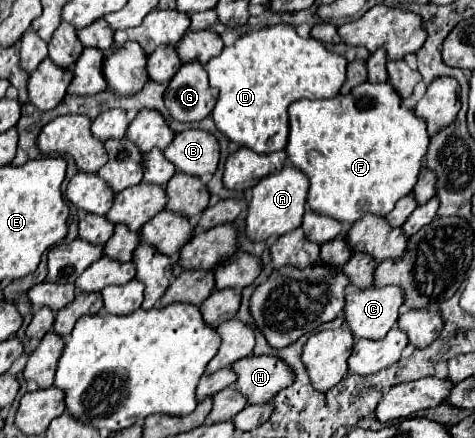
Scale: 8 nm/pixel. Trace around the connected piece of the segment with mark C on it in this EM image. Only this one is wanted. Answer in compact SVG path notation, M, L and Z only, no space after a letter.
M388 285L384 289L378 289L378 287L350 289L346 293L346 305L344 305L346 321L344 321L344 325L352 331L354 339L372 339L372 341L382 339L394 327L402 301L404 301L402 289L396 285Z

